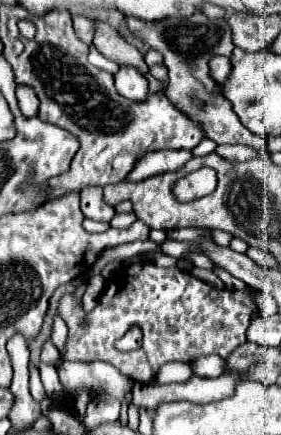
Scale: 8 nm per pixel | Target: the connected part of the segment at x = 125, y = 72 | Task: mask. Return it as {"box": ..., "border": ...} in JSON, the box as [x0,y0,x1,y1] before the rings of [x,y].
{"box":[116,66,148,102],"border":[[[122,66],[116,76],[116,90],[118,94],[122,94],[124,98],[128,100],[134,100],[134,102],[144,102],[146,96],[148,96],[148,80],[136,72],[136,68],[130,68],[130,66]]]}

